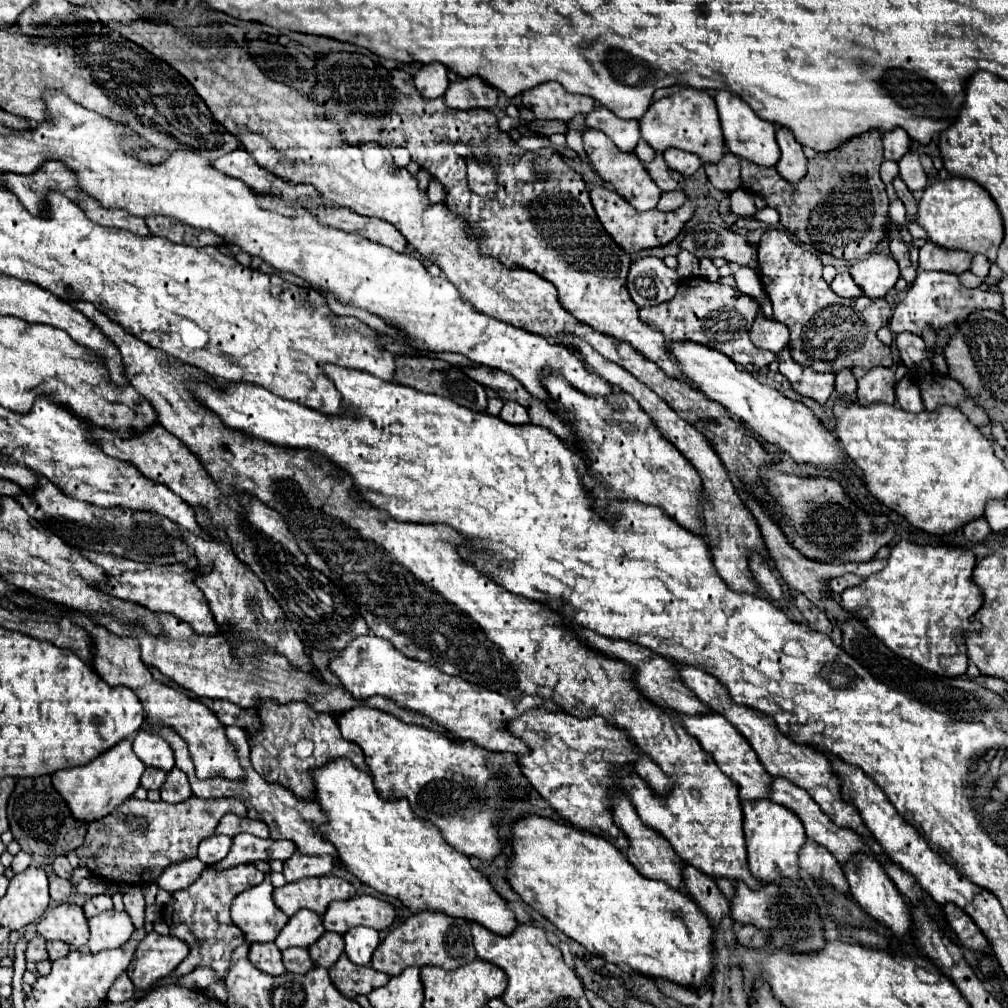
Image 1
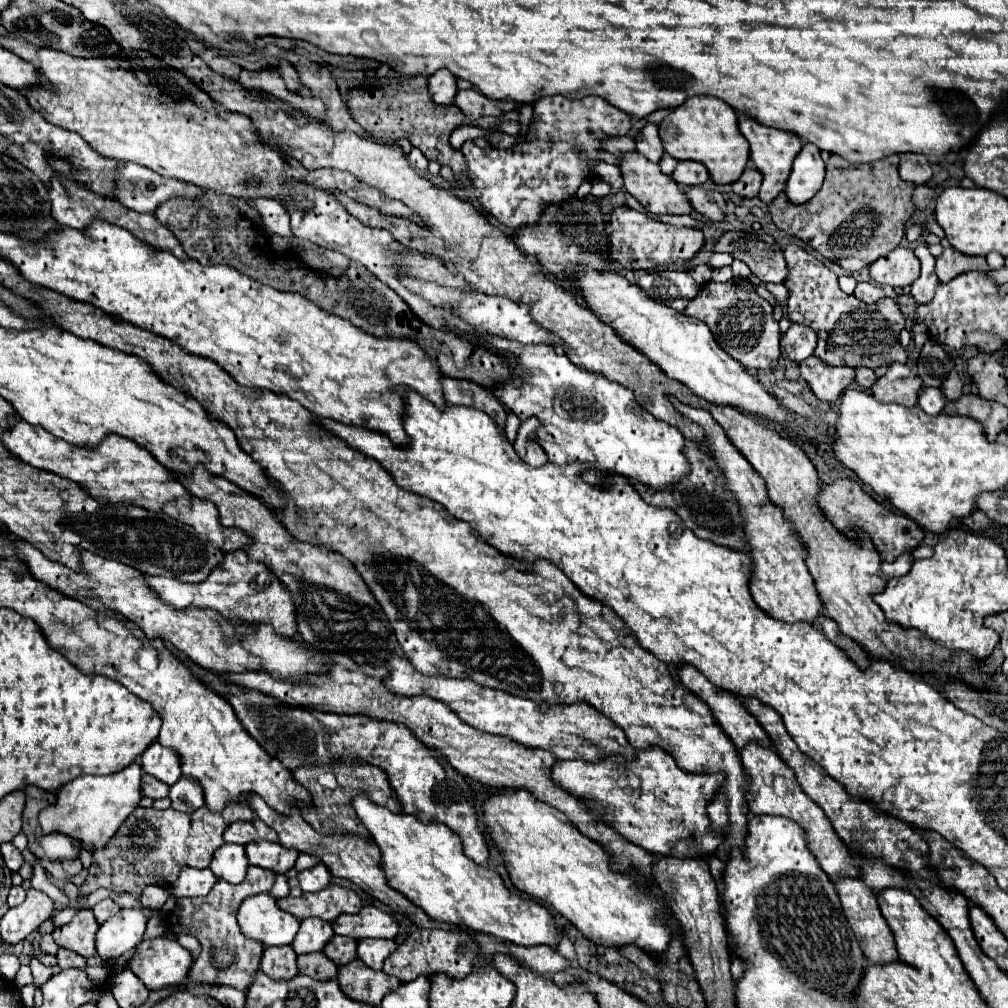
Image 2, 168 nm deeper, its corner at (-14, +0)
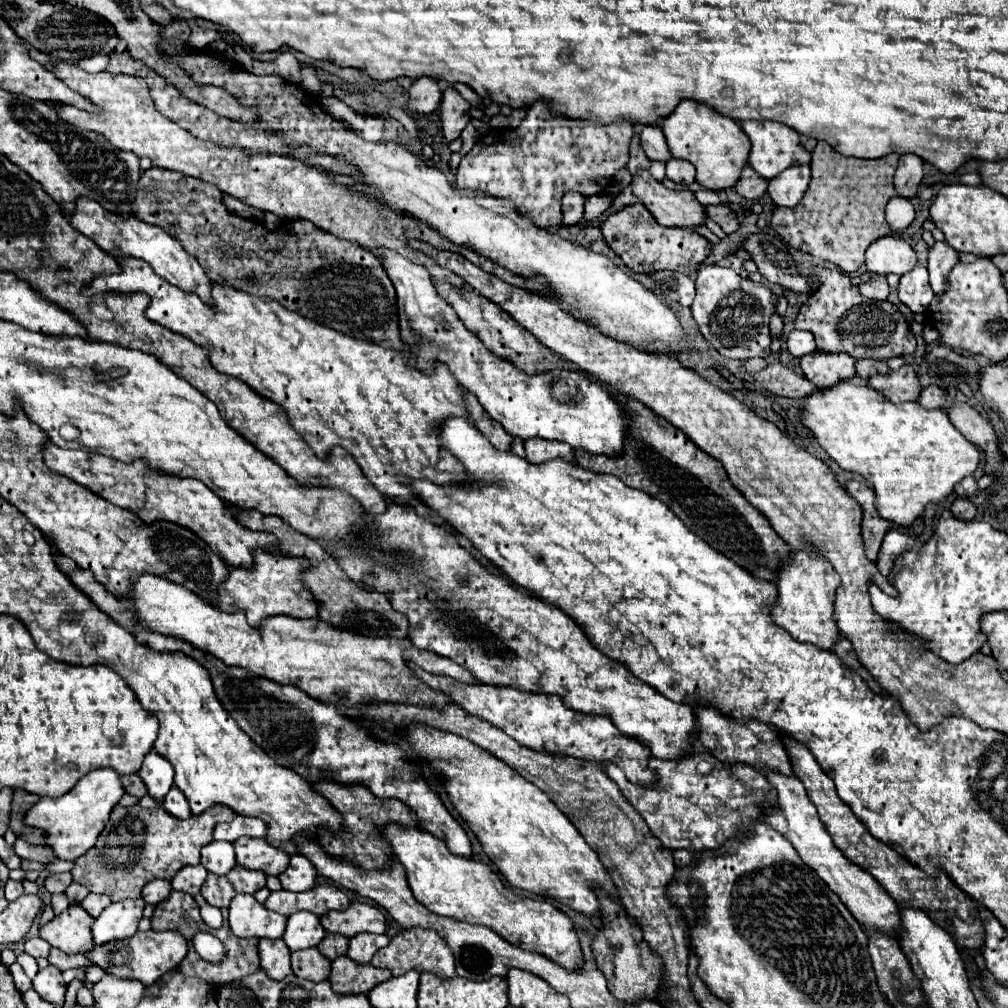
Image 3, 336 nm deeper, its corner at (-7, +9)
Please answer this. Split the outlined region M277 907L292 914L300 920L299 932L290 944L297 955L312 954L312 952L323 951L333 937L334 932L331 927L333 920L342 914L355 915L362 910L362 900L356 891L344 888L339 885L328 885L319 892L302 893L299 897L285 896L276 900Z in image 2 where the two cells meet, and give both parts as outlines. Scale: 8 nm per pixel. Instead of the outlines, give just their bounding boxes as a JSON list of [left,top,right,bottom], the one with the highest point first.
[[276,885,362,923],[290,917,334,955]]

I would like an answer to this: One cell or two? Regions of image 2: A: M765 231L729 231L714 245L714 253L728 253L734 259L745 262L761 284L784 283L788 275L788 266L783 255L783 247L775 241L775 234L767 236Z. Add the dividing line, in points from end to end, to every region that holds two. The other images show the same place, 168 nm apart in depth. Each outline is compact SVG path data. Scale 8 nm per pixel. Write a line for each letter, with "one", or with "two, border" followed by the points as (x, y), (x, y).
A: one

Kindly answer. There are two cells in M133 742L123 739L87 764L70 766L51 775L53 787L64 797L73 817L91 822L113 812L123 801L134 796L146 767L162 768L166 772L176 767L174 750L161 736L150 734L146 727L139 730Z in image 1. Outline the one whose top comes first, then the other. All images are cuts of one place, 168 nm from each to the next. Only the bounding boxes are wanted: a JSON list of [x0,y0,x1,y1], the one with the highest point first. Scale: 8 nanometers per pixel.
[[132,727,176,772],[51,739,146,822]]

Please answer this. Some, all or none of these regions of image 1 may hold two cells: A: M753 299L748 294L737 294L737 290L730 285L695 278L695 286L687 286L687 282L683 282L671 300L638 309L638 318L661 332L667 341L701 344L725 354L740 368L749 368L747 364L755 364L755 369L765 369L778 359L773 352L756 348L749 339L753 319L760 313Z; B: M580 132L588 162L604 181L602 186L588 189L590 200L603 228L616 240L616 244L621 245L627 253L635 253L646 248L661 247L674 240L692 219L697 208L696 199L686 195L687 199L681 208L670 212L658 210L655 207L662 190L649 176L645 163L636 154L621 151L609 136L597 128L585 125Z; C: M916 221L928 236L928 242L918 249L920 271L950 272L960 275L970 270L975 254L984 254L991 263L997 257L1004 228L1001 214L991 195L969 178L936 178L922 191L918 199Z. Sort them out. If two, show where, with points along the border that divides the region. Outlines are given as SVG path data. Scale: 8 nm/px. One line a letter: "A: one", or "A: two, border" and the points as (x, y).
A: one
B: two, border (604, 183), (611, 186), (637, 209), (648, 210), (654, 208)
C: two, border (928, 241), (930, 240), (942, 247), (968, 251), (973, 255)

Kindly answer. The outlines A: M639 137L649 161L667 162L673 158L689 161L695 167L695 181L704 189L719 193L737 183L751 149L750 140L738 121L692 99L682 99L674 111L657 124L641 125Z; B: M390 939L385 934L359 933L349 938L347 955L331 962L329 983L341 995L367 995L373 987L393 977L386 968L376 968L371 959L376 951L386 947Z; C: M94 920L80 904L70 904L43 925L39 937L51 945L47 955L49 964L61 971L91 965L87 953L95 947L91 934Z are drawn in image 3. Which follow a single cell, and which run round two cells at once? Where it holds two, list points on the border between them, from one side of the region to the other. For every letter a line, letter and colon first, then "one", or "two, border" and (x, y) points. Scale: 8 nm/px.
A: two, border (658, 123), (665, 137), (667, 149), (673, 157)
B: two, border (346, 955), (356, 962), (370, 964)
C: two, border (51, 948), (59, 948), (69, 953), (84, 952), (86, 954)

